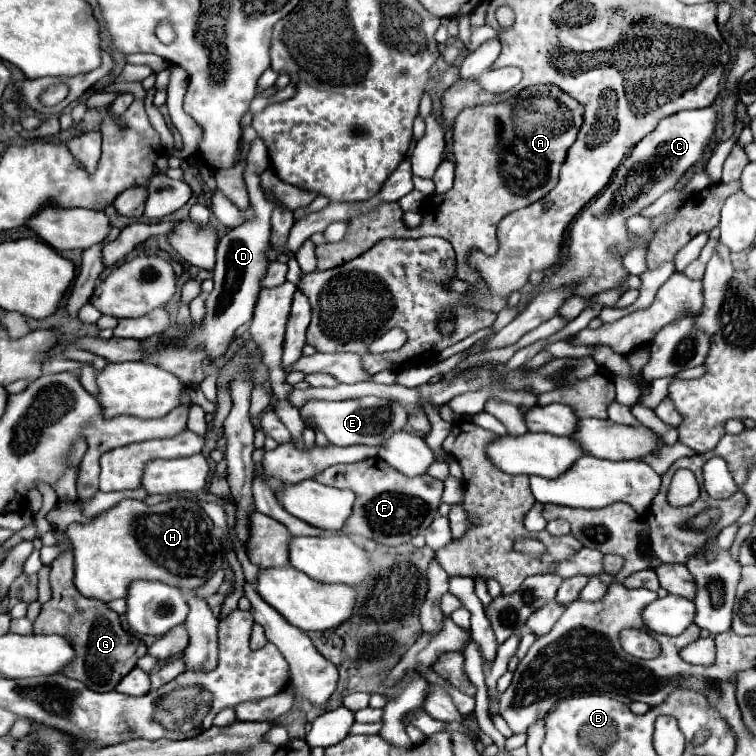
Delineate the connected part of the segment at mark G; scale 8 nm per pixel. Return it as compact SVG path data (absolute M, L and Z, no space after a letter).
M66 536L62 542L66 544L66 552L52 562L50 574L54 598L44 604L42 614L36 618L34 634L58 634L72 642L72 646L76 648L76 660L64 670L68 678L84 682L90 690L114 690L116 684L136 666L138 658L146 654L148 648L140 638L130 638L132 634L122 628L120 616L110 610L106 602L100 602L98 598L84 598L76 590L72 582L72 544Z

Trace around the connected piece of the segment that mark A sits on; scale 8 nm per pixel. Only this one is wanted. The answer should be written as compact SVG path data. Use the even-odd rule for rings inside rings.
M534 86L526 90L528 96L548 96L548 98L510 98L500 104L486 104L478 108L466 108L460 112L456 118L454 126L454 144L452 144L452 154L454 154L454 166L456 166L456 176L454 176L454 186L442 196L428 196L424 202L424 220L418 228L406 228L403 224L403 212L397 202L397 212L395 212L395 226L388 226L388 204L378 206L374 212L368 212L360 218L354 218L348 222L350 230L344 240L336 244L324 244L316 246L316 256L318 256L318 270L334 268L340 266L366 250L370 250L376 242L384 238L422 238L422 236L440 236L446 238L456 252L456 278L470 282L470 292L466 296L466 304L490 312L500 312L506 305L507 298L496 299L496 297L486 296L486 284L478 274L468 266L468 254L472 248L482 250L484 254L496 254L498 242L496 242L496 226L498 222L518 210L524 208L540 198L544 198L558 182L558 170L566 158L566 150L574 144L576 134L582 126L582 114L584 108L564 94L558 86ZM482 116L496 116L498 126L496 128L484 128L486 132L492 132L498 136L496 140L496 160L468 160L468 122L472 134L478 138L486 134L478 122Z

